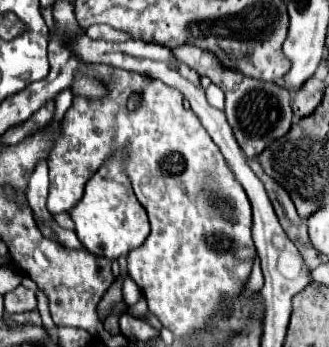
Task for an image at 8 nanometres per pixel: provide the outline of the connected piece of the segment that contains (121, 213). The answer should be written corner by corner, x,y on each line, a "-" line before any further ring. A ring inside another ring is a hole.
121,147
89,179
83,201
79,201
71,211
71,219
75,221
75,233
79,241
89,249
89,253
111,261
119,255
127,255
129,251
137,249
149,237
147,211
133,193
131,179
125,173
125,161
127,151

